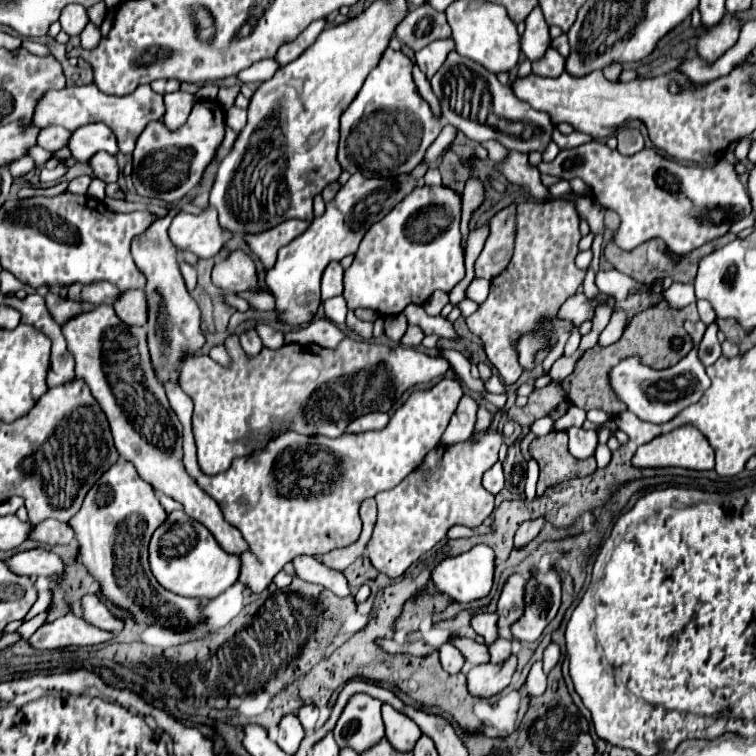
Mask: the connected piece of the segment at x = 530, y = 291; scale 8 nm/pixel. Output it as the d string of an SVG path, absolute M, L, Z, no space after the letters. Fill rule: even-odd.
M554 199L548 203L518 205L512 259L508 267L490 281L490 293L486 301L480 303L476 313L466 317L468 329L482 339L488 359L498 369L506 387L516 383L516 379L524 373L520 365L516 365L512 349L508 349L508 337L512 337L516 329L524 329L524 325L540 321L540 317L556 313L556 309L568 297L572 297L584 281L586 271L580 271L574 265L578 241L582 237L578 221L578 213L570 201Z

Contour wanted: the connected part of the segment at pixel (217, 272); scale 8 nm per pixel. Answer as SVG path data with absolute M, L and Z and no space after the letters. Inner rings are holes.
M234 251L228 259L218 261L212 271L212 281L226 293L244 293L260 287L254 259L244 251Z

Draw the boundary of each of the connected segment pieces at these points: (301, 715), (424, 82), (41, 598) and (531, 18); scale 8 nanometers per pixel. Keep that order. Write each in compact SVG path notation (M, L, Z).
M302 705L298 711L298 719L300 719L302 727L306 729L306 733L312 733L316 729L316 721L318 721L318 707L316 705Z
M414 64L413 66L412 75L418 92L422 98L428 102L434 115L436 117L441 116L440 101L432 91L430 81L427 79L424 73L420 71L420 68L417 64Z
M49 589L39 592L36 602L34 603L30 611L27 613L25 619L23 619L23 622L32 619L32 617L35 617L41 612L44 612L50 605L52 596L53 592Z
M540 7L532 9L532 13L526 17L526 29L522 35L522 53L530 59L536 61L544 55L544 49L550 45L550 35L548 35L548 23L544 21L544 13Z

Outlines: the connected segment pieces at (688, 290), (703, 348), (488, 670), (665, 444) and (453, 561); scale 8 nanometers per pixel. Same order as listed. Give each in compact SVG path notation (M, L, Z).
M672 283L664 291L664 301L668 301L672 307L684 307L688 303L696 301L694 285L692 283Z
M716 321L710 323L710 327L706 329L700 345L698 345L698 359L704 363L704 365L712 365L720 355L720 341L716 339L716 331L718 331L718 325Z
M514 653L498 665L480 663L468 673L468 691L474 697L492 697L510 685L514 671L516 671L516 655Z
M680 425L640 445L632 457L636 467L684 467L714 469L714 451L694 425Z
M482 543L474 545L470 551L464 551L456 557L442 559L430 571L430 579L434 581L434 587L440 593L446 593L454 601L460 601L460 603L470 603L480 597L486 597L492 589L492 577L494 577L494 551Z

